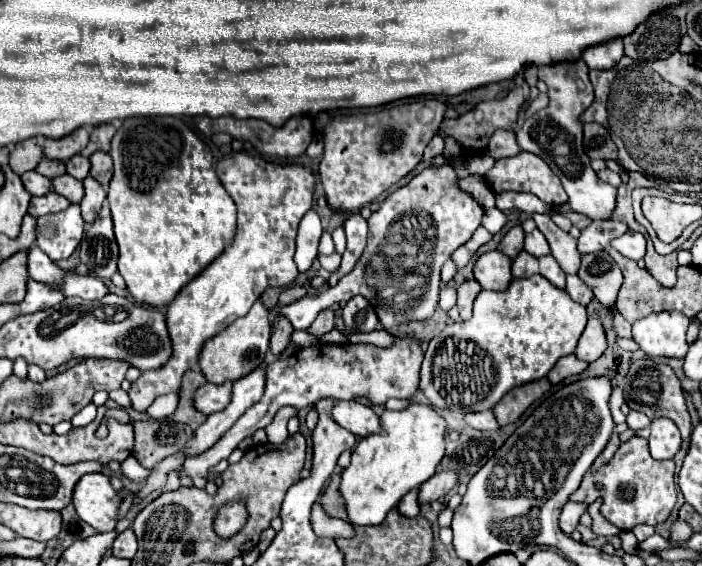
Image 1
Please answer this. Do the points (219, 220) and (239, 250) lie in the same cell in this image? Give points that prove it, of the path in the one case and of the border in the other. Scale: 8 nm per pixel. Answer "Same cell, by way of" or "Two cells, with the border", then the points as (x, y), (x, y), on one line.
Two cells, with the border (204, 269), (209, 267), (214, 262), (214, 259), (223, 255), (224, 251), (228, 250), (228, 247), (232, 245), (236, 238), (237, 207), (219, 181)

